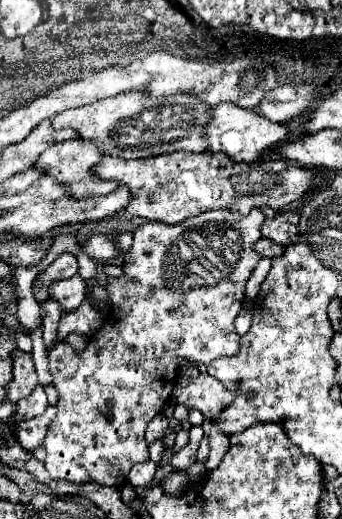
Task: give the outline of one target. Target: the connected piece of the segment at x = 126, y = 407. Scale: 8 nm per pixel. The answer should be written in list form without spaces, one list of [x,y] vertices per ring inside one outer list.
[[[253,208],[249,214],[239,214],[239,212],[231,212],[231,210],[213,210],[213,212],[203,212],[195,218],[187,218],[181,224],[169,226],[165,222],[147,222],[147,224],[143,224],[135,230],[131,252],[127,254],[127,258],[123,262],[125,274],[121,278],[109,278],[109,282],[107,282],[107,292],[113,300],[115,310],[111,310],[107,314],[101,330],[91,336],[87,348],[81,350],[81,352],[75,352],[67,342],[57,344],[49,352],[49,370],[53,374],[53,384],[59,390],[59,402],[57,402],[59,414],[51,422],[43,446],[47,448],[45,466],[47,466],[47,472],[51,474],[53,480],[67,480],[67,482],[75,482],[75,484],[77,482],[99,482],[103,486],[121,488],[127,482],[127,474],[129,474],[131,466],[137,464],[137,462],[147,462],[149,460],[149,450],[147,450],[147,442],[145,442],[145,428],[153,420],[153,416],[161,412],[163,404],[171,396],[173,386],[175,386],[177,376],[179,376],[179,364],[183,360],[187,360],[191,364],[211,364],[213,360],[217,360],[221,356],[235,356],[241,350],[239,334],[237,334],[233,322],[235,322],[235,316],[239,314],[239,310],[243,306],[245,284],[247,284],[253,268],[261,260],[261,254],[255,254],[253,244],[261,238],[263,220],[265,220],[265,216],[259,208]]]

